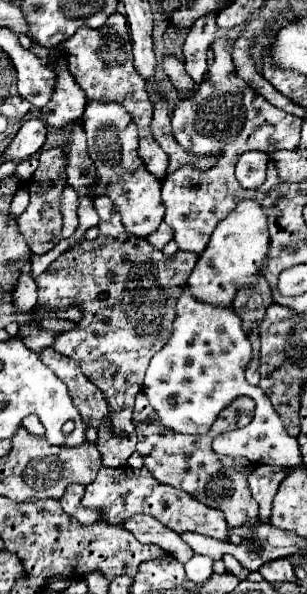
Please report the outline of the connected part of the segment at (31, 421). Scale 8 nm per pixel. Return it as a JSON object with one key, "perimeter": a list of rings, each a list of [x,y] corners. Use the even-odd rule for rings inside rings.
{"perimeter":[[[31,414],[27,416],[22,425],[32,434],[36,434],[36,436],[43,436],[45,434],[45,429],[40,422],[39,418],[35,414]]]}

